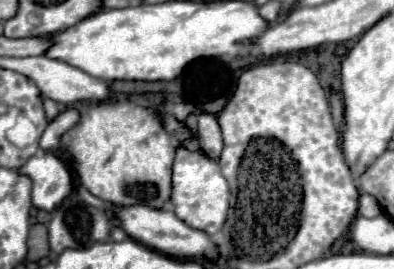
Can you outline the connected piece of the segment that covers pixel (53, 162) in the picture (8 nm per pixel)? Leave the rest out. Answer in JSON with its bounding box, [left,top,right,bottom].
[18,149,74,211]

